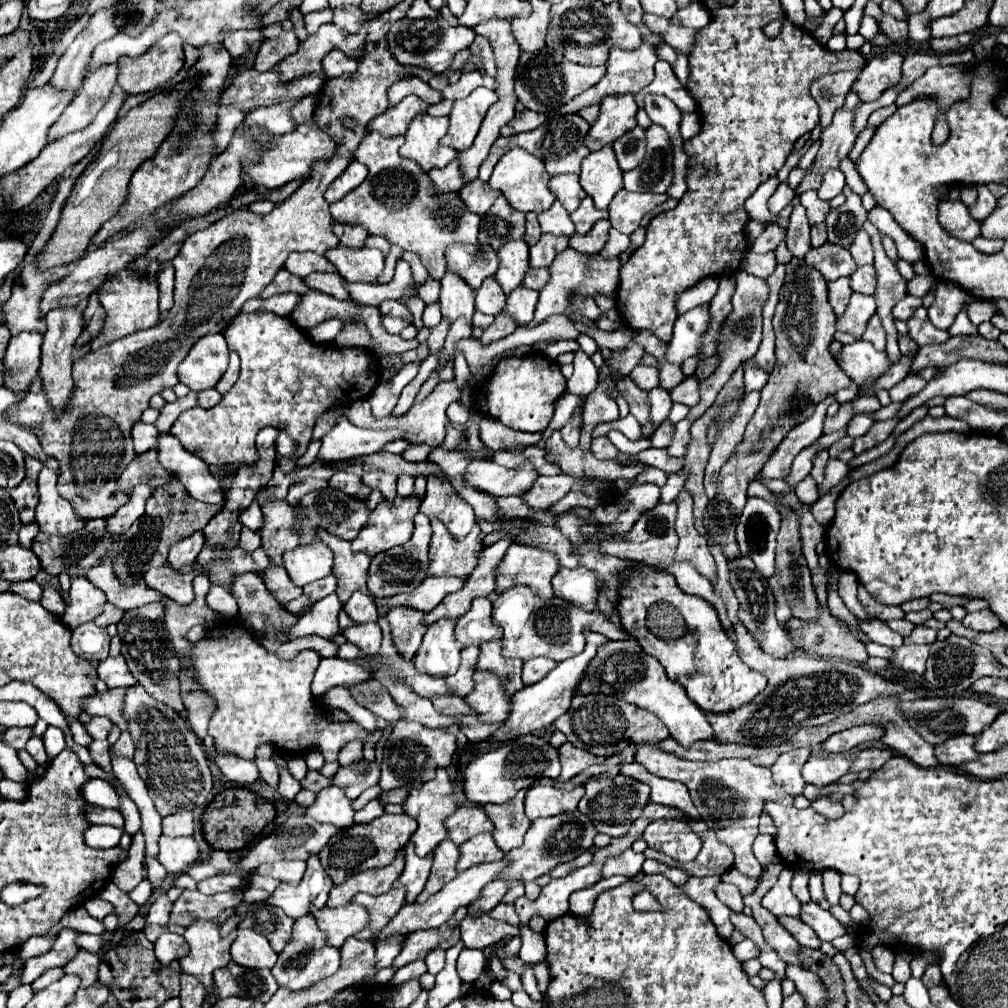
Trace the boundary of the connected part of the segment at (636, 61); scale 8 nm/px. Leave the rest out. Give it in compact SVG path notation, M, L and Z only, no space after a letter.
M642 44L638 50L622 50L618 46L614 46L610 50L610 58L606 62L606 76L592 88L588 88L586 92L578 94L576 98L572 98L568 104L562 106L562 114L570 114L570 112L578 112L580 108L586 108L586 106L592 106L592 104L600 104L604 96L610 96L610 94L626 94L626 92L632 92L636 94L638 90L646 88L652 80L654 80L654 64L656 64L658 56L656 56L656 48L650 46L650 44Z

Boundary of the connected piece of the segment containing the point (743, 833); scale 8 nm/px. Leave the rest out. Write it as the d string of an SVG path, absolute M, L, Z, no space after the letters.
M638 744L636 746L636 762L640 762L646 770L660 778L684 782L690 790L694 806L700 810L700 818L714 828L720 842L732 848L736 854L734 868L750 878L760 878L762 866L752 854L752 842L758 836L758 818L764 800L774 800L786 806L792 806L794 798L784 792L782 786L772 782L772 772L766 766L756 766L746 758L726 758L720 762L694 762L670 754L654 744Z

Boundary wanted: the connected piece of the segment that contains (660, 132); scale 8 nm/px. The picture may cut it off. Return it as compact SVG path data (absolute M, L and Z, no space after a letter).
M660 124L646 130L648 152L636 170L624 172L624 188L632 192L666 192L672 184L672 140Z

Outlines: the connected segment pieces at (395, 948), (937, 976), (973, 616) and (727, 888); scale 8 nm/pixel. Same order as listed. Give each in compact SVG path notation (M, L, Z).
M392 934L386 940L380 940L376 944L376 966L378 968L392 966L396 954L400 954L400 950L404 948L404 938L406 934Z
M930 962L930 964L926 966L926 972L924 972L924 976L922 976L922 982L926 984L926 988L932 988L932 986L942 984L942 974L940 974L940 968L938 968L936 962Z
M990 610L970 612L970 630L976 630L976 632L992 632L996 628L1000 628L1000 620Z
M720 882L718 888L716 888L716 896L728 904L728 908L732 908L734 912L742 912L744 909L744 902L742 902L742 894L740 890L734 886L734 884L726 884L726 882Z

